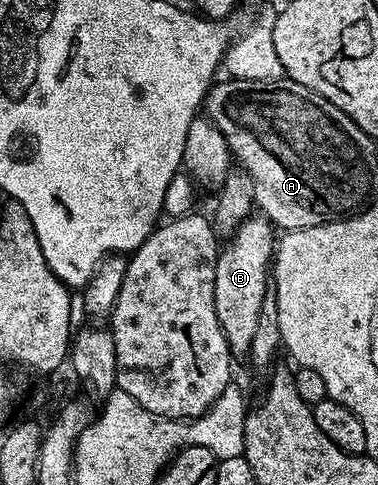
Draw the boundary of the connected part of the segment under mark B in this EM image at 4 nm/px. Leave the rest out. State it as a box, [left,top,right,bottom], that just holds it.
[214,216,276,355]

